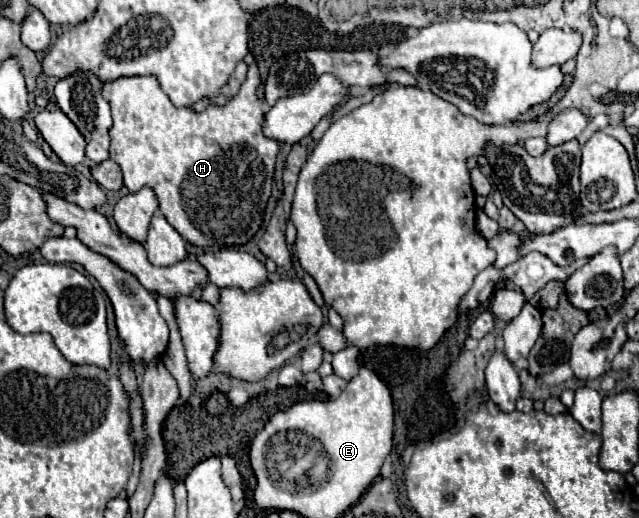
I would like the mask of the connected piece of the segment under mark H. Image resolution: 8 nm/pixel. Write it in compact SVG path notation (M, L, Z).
M252 64L240 92L226 106L208 106L200 114L190 108L176 108L160 90L154 76L120 78L104 84L102 88L104 100L108 100L112 110L110 160L122 168L124 186L128 192L138 192L142 186L152 188L166 220L186 242L198 248L242 246L252 240L262 226L264 210L270 198L278 142L262 134L264 104L256 96L258 84L260 72L258 66Z

